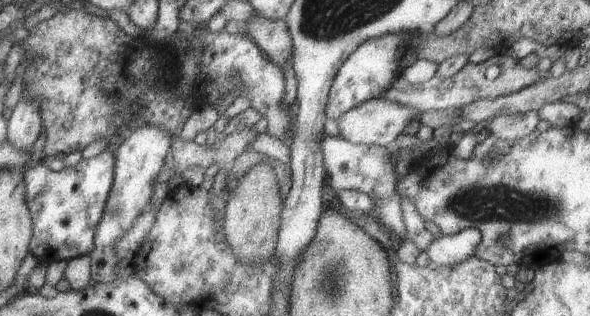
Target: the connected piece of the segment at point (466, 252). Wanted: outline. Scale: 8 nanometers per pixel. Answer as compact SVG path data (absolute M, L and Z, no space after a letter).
M473 227L464 228L459 234L441 235L425 249L431 264L453 266L473 256L480 241L480 232Z

